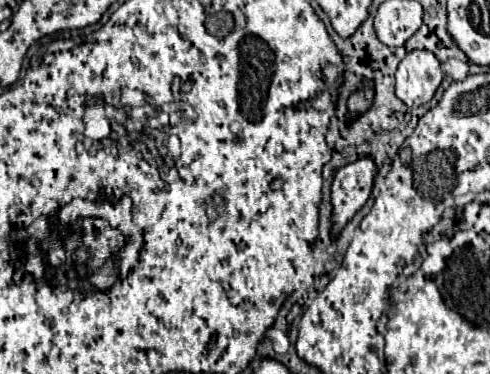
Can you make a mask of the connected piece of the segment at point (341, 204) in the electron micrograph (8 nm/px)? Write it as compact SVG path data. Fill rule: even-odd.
M361 158L337 170L331 186L331 236L337 238L355 212L367 202L377 168L371 158Z

